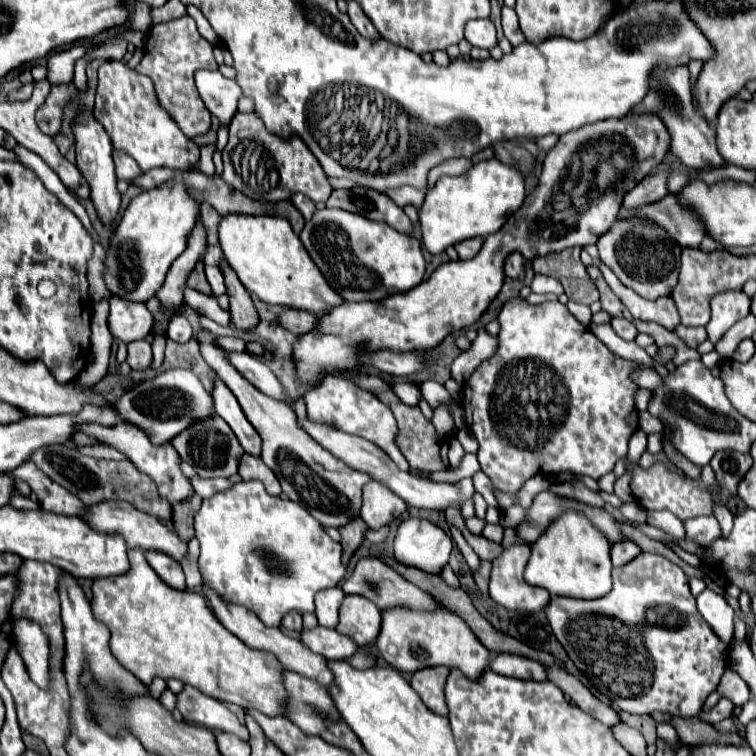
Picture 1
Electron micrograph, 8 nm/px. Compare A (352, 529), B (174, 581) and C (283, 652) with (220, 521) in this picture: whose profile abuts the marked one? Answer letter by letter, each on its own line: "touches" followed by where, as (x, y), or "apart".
A: touches (342, 555)
B: apart
C: touches (241, 605)

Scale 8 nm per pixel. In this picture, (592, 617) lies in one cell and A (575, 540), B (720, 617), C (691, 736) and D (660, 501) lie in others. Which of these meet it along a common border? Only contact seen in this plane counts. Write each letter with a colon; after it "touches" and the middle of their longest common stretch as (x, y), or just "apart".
A: touches (587, 598)
B: touches (708, 624)
C: touches (675, 715)
D: apart

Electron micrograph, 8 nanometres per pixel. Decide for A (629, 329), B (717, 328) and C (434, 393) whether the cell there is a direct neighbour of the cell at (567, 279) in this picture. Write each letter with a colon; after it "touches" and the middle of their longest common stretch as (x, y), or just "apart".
A: apart
B: apart
C: apart

